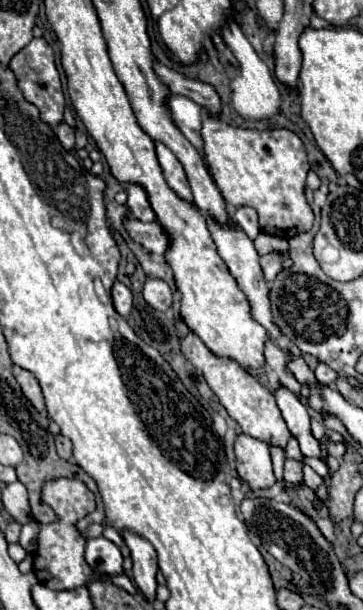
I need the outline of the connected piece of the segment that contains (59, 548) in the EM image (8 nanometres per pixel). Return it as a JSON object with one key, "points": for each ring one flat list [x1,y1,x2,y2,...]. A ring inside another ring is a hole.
{"points":[[52,478,52,480,46,480,42,486,42,500,56,512,56,522,40,524,38,550,34,554,34,574,36,574,38,582,52,590,72,590,78,586,86,586,92,578,96,578,102,582,110,580,116,586,124,588,126,592,136,594,136,586,132,584,132,580,126,574,116,574,116,576,96,574,84,558,86,538,76,528,76,522,96,510,96,500,94,500,92,490,88,490,88,486,84,486,84,482,80,482,76,478]]}

